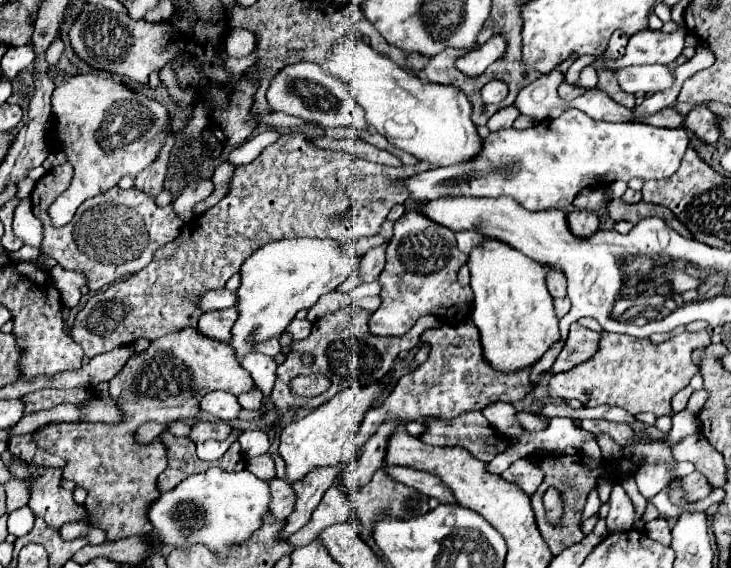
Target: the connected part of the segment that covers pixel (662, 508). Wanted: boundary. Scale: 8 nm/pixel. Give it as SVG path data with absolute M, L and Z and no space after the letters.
M663 489L659 494L654 496L649 502L653 503L658 509L661 516L666 518L679 518L681 508L671 503L667 489Z

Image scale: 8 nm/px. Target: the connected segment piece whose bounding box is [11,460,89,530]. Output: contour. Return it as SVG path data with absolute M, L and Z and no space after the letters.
M15 460L11 472L15 476L39 476L31 486L29 508L35 516L41 516L47 526L59 530L69 522L89 522L89 512L83 504L77 504L71 492L61 488L61 468L43 468L37 464L27 464Z

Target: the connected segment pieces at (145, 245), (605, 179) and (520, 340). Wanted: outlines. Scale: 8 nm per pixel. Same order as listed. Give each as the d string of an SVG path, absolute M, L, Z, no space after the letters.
M59 164L49 170L33 188L31 204L35 216L43 220L43 252L57 260L61 268L81 270L87 274L89 290L101 290L103 286L113 284L129 274L135 274L143 266L147 266L157 248L175 240L183 222L177 218L171 206L159 208L151 196L139 192L137 188L121 190L119 186L109 188L107 192L89 198L75 212L73 220L61 228L51 224L49 206L61 192L69 188L73 180L73 166Z
M571 108L563 112L559 118L539 122L527 130L507 128L491 132L483 140L483 152L479 154L479 160L471 160L471 164L457 164L455 168L433 168L411 178L395 180L393 184L397 188L405 188L413 202L431 202L437 198L457 196L509 196L527 210L565 210L571 206L571 202L583 188L607 186L615 180L629 182L635 176L645 180L668 178L679 168L689 143L690 136L683 128L657 128L643 122L599 122L589 118L585 112Z
M483 236L481 246L469 254L473 290L473 322L481 332L483 356L499 370L519 370L535 364L545 350L559 340L553 296L547 290L547 266L527 258L517 248L497 238Z

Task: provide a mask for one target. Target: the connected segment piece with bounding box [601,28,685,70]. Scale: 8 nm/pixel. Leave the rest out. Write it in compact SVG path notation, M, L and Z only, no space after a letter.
M645 28L629 38L627 52L621 60L601 60L607 68L619 70L633 64L671 64L683 52L685 28L665 34L661 30Z

